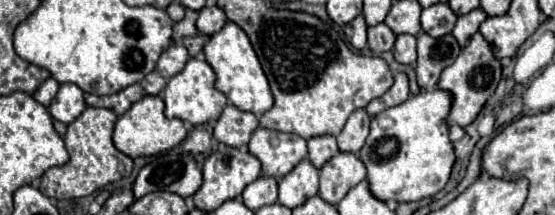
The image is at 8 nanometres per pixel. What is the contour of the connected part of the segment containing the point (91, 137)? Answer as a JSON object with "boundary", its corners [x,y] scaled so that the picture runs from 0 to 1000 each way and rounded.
{"boundary":[[[155,498],[144,544],[137,544],[115,628],[119,693],[126,712],[126,749],[86,786],[72,823],[72,888],[90,926],[141,926],[155,916],[180,870],[216,842],[231,823],[238,795],[238,740],[216,712],[202,665],[202,600],[209,572],[209,526],[184,498]]]}

